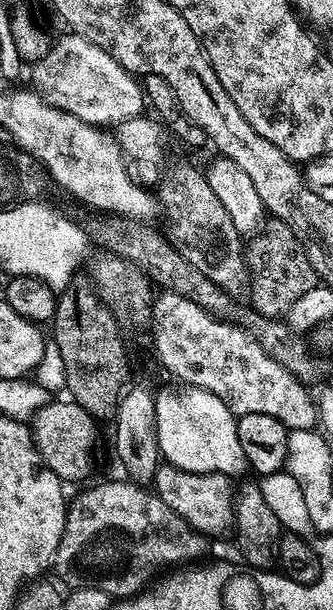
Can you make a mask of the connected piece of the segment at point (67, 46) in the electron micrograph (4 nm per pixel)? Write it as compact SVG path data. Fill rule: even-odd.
M68 34L52 45L48 54L32 65L33 84L38 96L48 104L75 114L88 124L116 126L127 118L135 118L146 111L147 101L138 77L128 72L107 50L99 50L95 42L76 34Z

